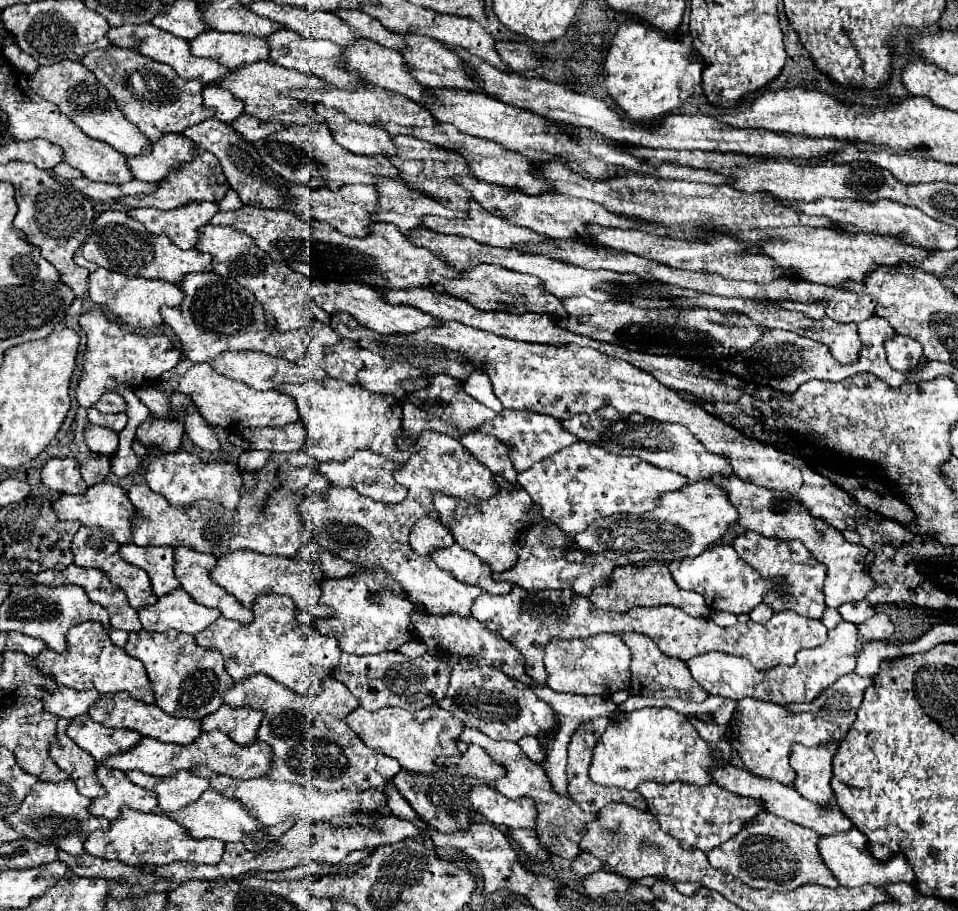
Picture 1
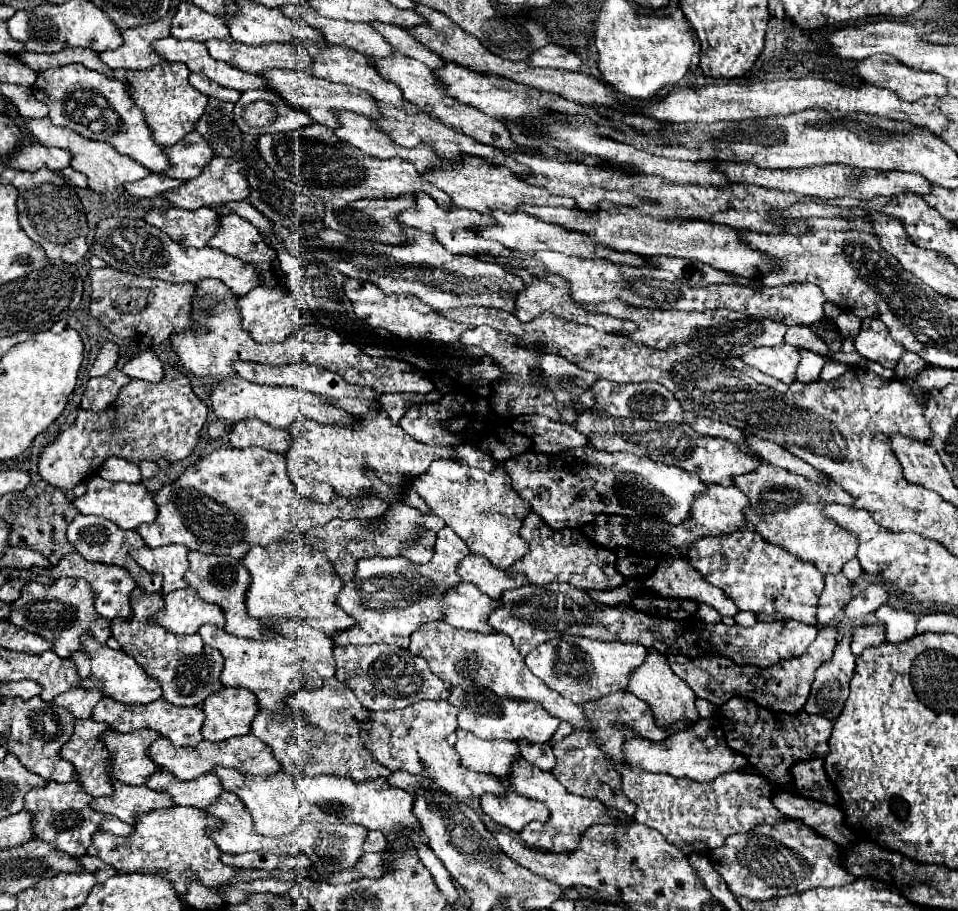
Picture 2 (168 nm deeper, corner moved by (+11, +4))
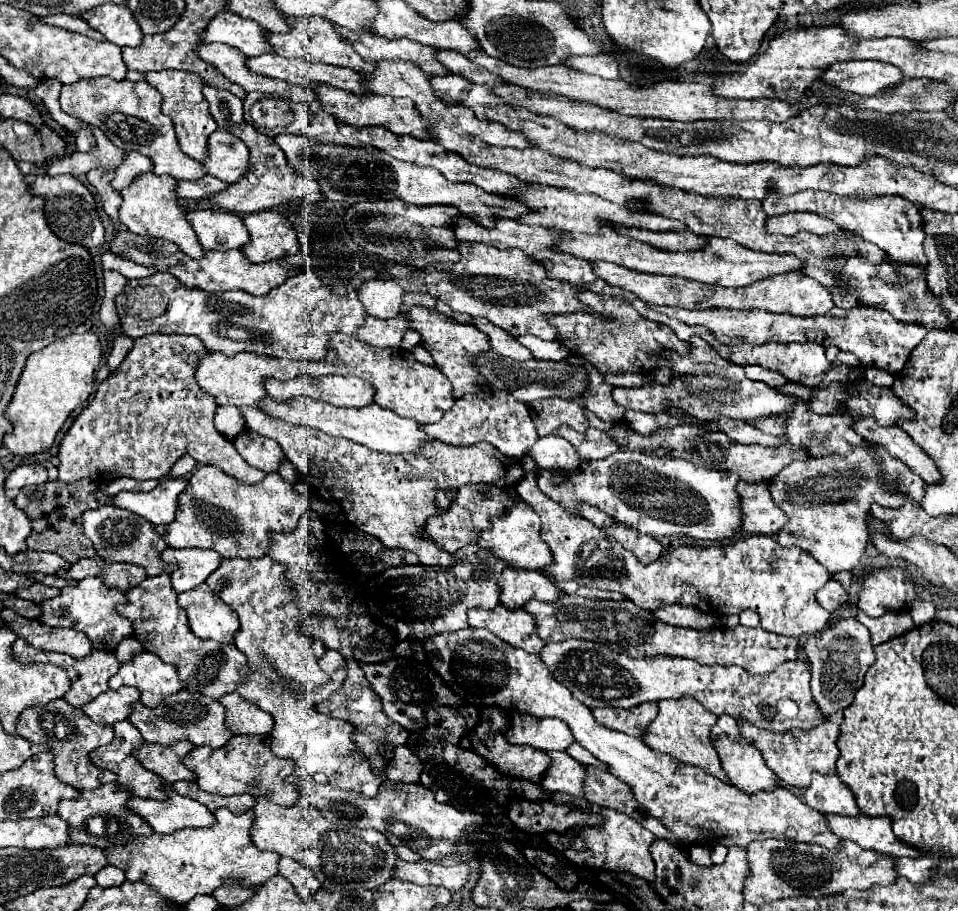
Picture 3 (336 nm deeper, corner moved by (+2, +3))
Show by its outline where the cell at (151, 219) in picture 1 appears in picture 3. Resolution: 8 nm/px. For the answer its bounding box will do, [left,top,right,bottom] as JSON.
[188,210,250,250]

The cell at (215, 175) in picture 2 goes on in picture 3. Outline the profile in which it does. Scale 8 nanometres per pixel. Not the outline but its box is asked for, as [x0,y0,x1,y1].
[210,122,320,214]

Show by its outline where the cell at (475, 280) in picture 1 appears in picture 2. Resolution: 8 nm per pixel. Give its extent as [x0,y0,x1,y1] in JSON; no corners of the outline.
[507,269,635,333]

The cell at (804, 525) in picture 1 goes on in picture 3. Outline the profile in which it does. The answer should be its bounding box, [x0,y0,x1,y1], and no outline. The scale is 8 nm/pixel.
[770,442,924,572]

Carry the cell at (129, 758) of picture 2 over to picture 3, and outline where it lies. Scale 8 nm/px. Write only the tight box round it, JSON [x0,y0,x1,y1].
[136,742,194,784]

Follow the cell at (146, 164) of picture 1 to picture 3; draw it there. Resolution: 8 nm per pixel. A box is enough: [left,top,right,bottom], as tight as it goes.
[202,130,248,182]

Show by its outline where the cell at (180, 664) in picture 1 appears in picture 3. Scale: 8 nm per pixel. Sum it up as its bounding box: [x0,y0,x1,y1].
[118,574,248,698]

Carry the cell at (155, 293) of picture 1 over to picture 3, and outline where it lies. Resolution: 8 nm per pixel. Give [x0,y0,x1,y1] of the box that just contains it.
[116,264,380,362]

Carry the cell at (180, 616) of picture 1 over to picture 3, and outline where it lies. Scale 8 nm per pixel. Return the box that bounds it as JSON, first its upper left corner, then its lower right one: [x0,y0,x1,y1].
[178,584,240,644]

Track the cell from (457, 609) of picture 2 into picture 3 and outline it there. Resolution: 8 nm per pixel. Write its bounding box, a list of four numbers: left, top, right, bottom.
[470,604,546,654]

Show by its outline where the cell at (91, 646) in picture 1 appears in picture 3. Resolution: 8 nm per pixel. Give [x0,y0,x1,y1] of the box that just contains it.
[108,652,184,708]

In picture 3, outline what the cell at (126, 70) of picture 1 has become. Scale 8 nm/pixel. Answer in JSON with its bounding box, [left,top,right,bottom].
[146,70,218,160]

